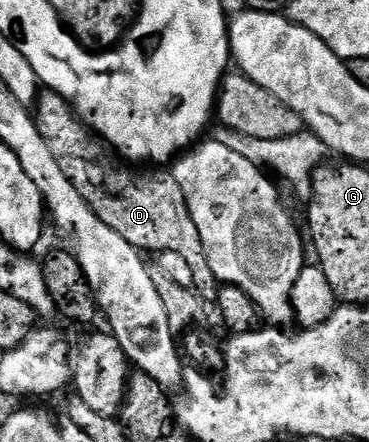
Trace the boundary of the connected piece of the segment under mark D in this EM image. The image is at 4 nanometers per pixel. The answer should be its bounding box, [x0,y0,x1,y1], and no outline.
[35,88,219,299]

